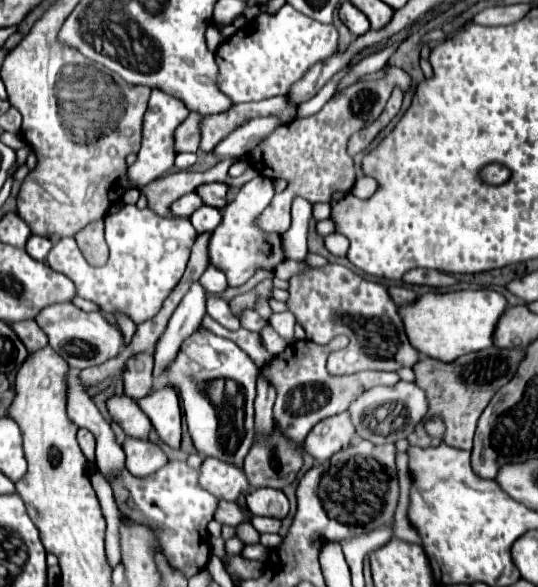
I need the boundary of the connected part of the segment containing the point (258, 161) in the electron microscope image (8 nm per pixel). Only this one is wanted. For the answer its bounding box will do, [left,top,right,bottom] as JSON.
[252,65,410,233]

